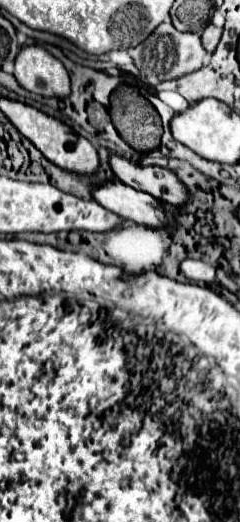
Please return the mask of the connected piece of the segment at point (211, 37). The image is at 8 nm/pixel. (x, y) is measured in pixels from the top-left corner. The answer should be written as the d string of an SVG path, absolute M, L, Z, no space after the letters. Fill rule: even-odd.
M213 23L207 25L207 29L205 29L203 35L201 35L203 47L207 49L207 53L213 53L213 51L215 51L215 47L217 47L217 43L219 43L219 39L221 39L221 33L223 33L221 27L217 27L217 25L213 25Z

